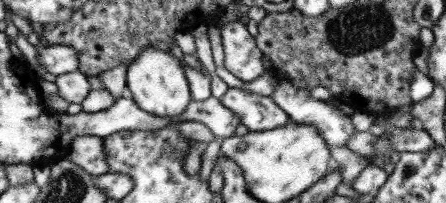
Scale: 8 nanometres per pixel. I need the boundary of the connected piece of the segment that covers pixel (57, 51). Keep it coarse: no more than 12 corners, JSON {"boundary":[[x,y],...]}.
{"boundary":[[39,45],[40,64],[55,76],[80,68],[72,46]]}

